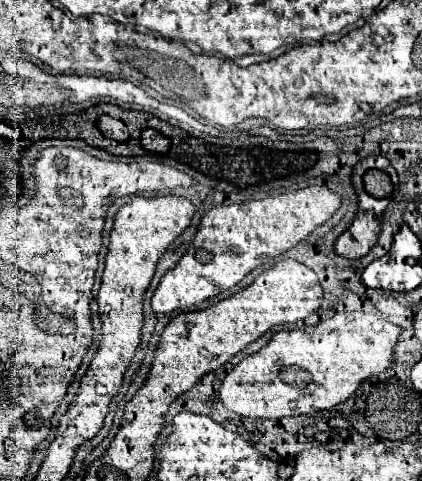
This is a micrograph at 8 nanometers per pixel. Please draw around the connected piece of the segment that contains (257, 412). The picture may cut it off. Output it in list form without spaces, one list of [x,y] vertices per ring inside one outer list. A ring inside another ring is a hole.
[[[349,312],[335,314],[329,320],[321,320],[317,326],[303,326],[295,330],[281,330],[271,336],[271,340],[255,354],[243,358],[231,372],[227,372],[219,398],[225,408],[251,418],[273,418],[279,420],[283,416],[299,416],[311,414],[319,410],[331,410],[333,406],[345,402],[355,394],[357,386],[371,378],[379,376],[393,362],[393,346],[399,336],[399,326],[391,324],[379,314],[365,312]]]

